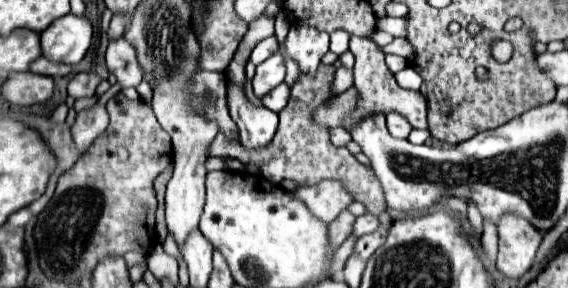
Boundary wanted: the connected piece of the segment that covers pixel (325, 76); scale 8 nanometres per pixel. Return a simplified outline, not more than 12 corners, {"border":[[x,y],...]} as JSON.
{"border":[[334,64],[300,74],[264,148],[218,134],[210,156],[254,162],[302,186],[340,180],[368,212],[386,210],[374,172],[314,122]]}

